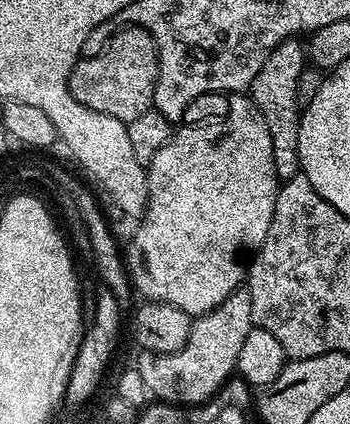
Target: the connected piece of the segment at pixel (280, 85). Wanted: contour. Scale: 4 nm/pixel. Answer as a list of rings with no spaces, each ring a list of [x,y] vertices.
[[[289,38],[281,42],[260,64],[260,72],[248,87],[248,97],[260,108],[260,116],[264,116],[264,124],[268,124],[268,136],[272,136],[272,160],[279,179],[285,180],[296,176],[301,171],[300,164],[300,123],[302,116],[298,104],[296,84],[300,84],[300,72],[307,69],[308,50],[301,46],[298,38]]]

